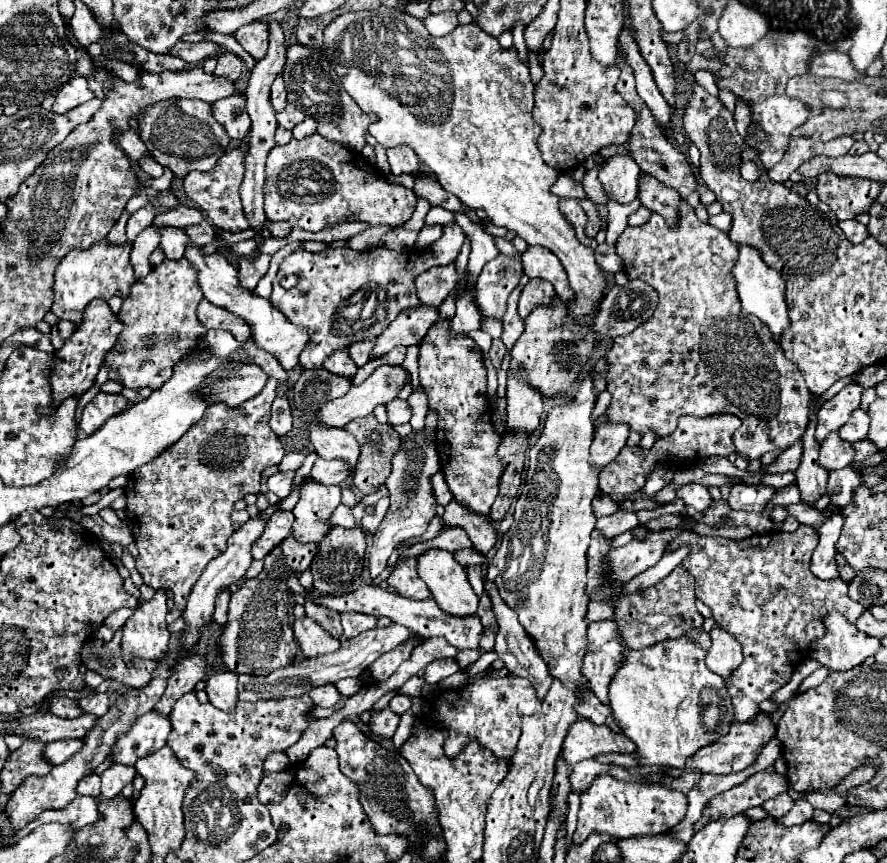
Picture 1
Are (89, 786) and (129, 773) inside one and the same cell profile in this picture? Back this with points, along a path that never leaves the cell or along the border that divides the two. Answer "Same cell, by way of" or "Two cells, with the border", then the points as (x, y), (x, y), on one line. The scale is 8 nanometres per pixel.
Two cells, with the border (96, 799), (96, 797), (99, 797), (100, 794), (100, 776)

